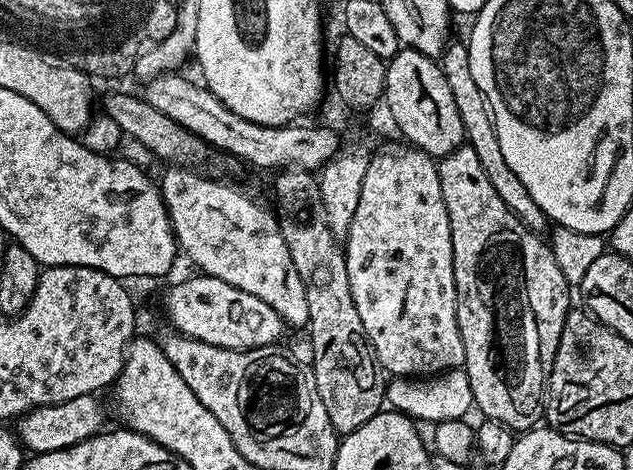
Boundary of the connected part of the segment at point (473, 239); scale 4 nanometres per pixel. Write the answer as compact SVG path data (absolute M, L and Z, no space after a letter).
M462 144L445 155L437 162L439 172L439 184L443 192L445 207L449 213L451 224L451 240L453 241L453 271L455 272L455 288L457 289L457 319L459 320L459 332L463 336L463 348L465 349L465 365L463 367L466 376L471 380L471 392L473 393L474 407L485 413L484 417L490 422L501 422L514 432L532 430L542 421L543 407L545 404L545 391L549 384L549 373L555 360L555 352L559 348L559 336L563 332L565 317L569 314L571 303L569 303L569 291L571 286L565 281L559 264L553 258L550 247L540 242L534 231L528 230L522 222L499 200L499 192L487 180L487 172L483 172L483 164L479 164L479 156L475 156L475 148Z

